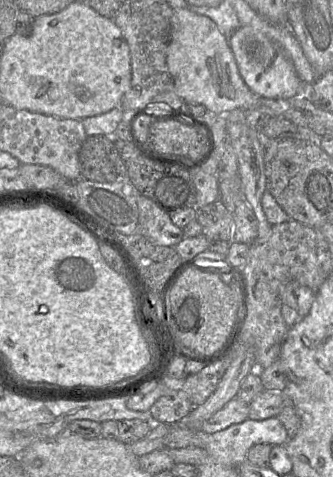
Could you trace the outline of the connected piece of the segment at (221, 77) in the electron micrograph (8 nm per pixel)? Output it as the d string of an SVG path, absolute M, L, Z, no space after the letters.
M174 9L166 63L177 95L188 104L200 104L210 114L226 115L235 109L259 110L270 117L282 116L289 107L283 99L267 99L254 94L244 83L228 39L207 17L186 9Z

